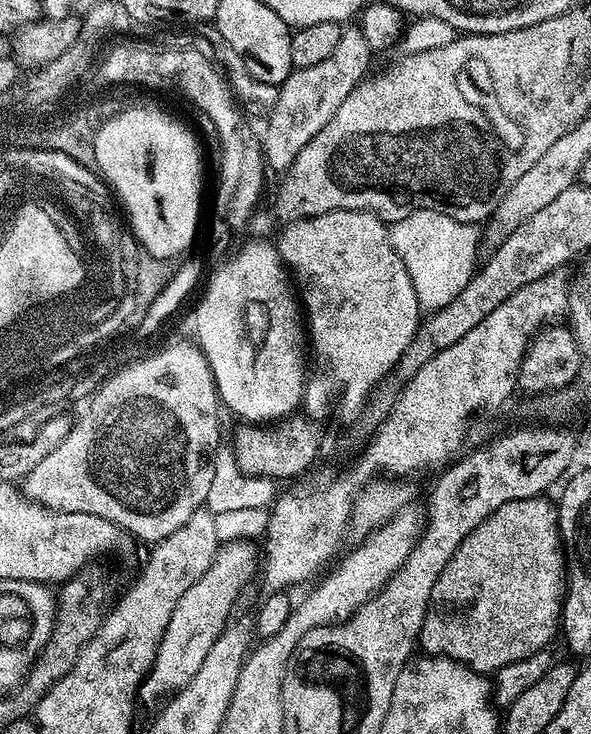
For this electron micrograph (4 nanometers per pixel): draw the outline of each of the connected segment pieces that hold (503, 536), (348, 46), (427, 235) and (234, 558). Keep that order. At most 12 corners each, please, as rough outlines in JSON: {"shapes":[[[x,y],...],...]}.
{"shapes":[[[547,495],[498,506],[434,582],[419,647],[543,652],[566,557]],[[359,26],[278,86],[262,147],[280,174],[369,73]],[[434,210],[391,225],[425,313],[462,294],[480,230]],[[221,543],[178,598],[141,705],[198,674],[257,572],[257,545]]]}

